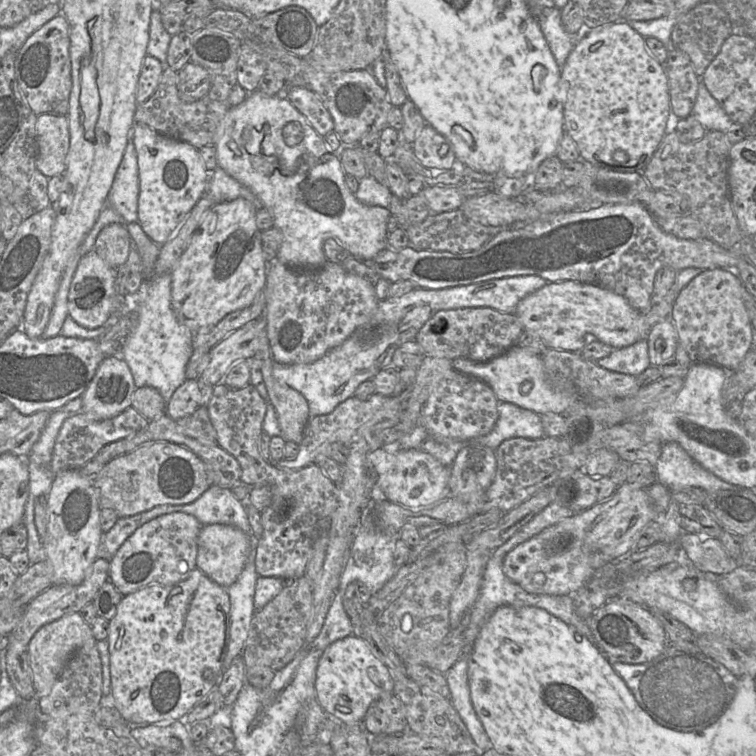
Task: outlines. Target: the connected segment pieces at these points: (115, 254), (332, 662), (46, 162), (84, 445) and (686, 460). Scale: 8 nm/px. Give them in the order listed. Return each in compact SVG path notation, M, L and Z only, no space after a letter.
M111 223L97 237L93 250L112 268L118 268L128 260L133 242L127 226Z
M354 635L330 644L319 658L315 694L321 708L346 725L360 725L369 706L393 692L394 681L388 668L370 646Z
M37 115L35 129L38 148L36 169L48 178L62 175L70 144L67 116Z
M128 407L116 417L106 420L93 419L84 412L76 413L65 420L59 431L54 445L50 469L54 475L66 470L79 469L92 460L104 446L144 430L149 422L150 420L133 407Z
M676 442L663 444L654 470L657 482L670 491L684 487L698 487L706 492L743 488L725 482L703 468Z

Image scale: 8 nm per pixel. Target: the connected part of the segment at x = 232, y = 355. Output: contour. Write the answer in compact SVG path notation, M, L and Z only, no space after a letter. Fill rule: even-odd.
M265 317L248 322L210 349L209 364L198 378L199 387L200 384L215 386L235 363L252 357L260 359L268 346Z

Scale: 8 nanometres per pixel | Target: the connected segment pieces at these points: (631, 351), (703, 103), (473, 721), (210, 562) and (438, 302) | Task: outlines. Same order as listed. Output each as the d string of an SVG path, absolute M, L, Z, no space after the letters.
M646 338L601 358L597 364L607 370L637 377L651 366Z
M701 79L692 115L707 131L717 130L726 132L733 123L722 106L709 93L705 84L701 82Z
M467 657L454 663L445 677L450 691L450 702L460 715L476 744L476 753L486 751L491 748L491 743L471 702Z
M224 524L204 525L198 537L196 568L218 585L227 588L241 574L253 547L252 537L240 529Z
M521 275L492 279L465 286L443 289L415 288L398 297L380 300L371 319L347 340L318 360L308 364L273 364L273 375L280 384L300 392L308 402L309 416L331 413L339 404L354 396L362 382L372 379L391 365L394 351L403 343L414 340L421 327L436 312L467 307L487 307L502 313L515 313L518 303L548 282L537 275Z

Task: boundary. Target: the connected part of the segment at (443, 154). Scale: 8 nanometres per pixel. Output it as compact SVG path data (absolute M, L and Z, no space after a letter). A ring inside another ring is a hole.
M429 124L423 127L411 146L417 160L428 168L451 169L457 159L451 141Z

